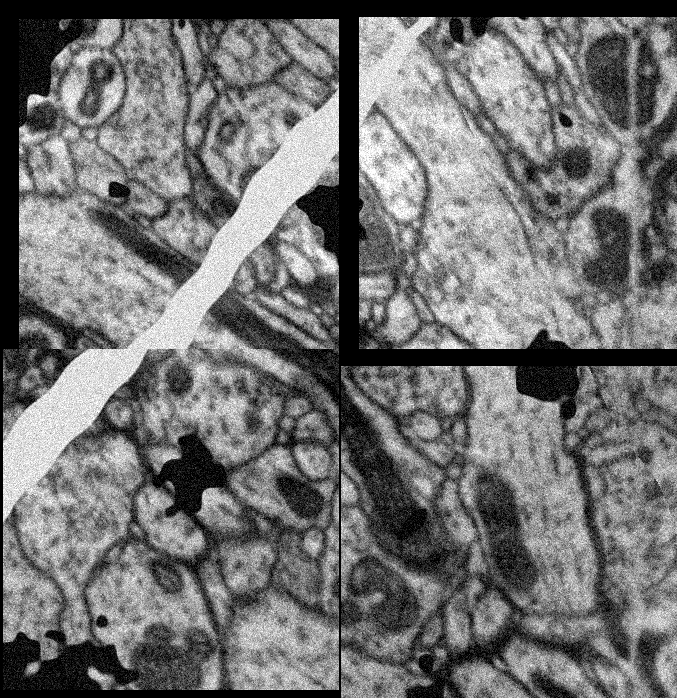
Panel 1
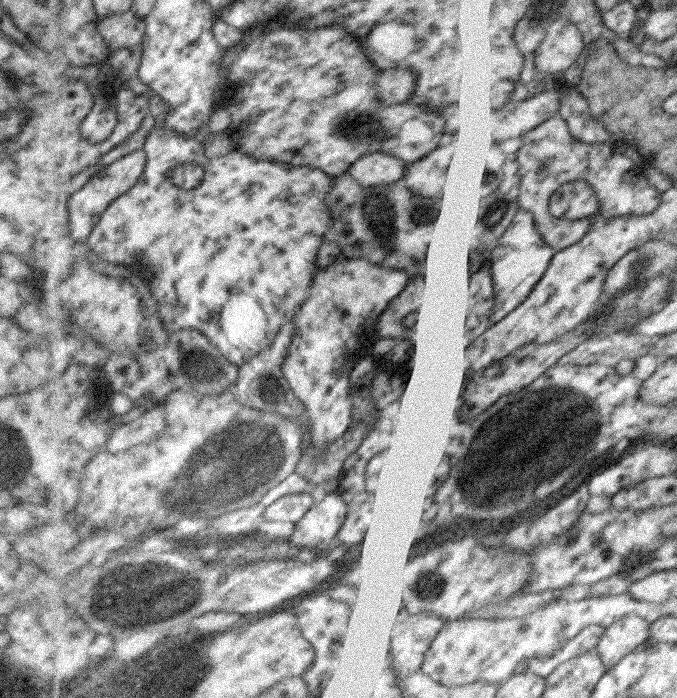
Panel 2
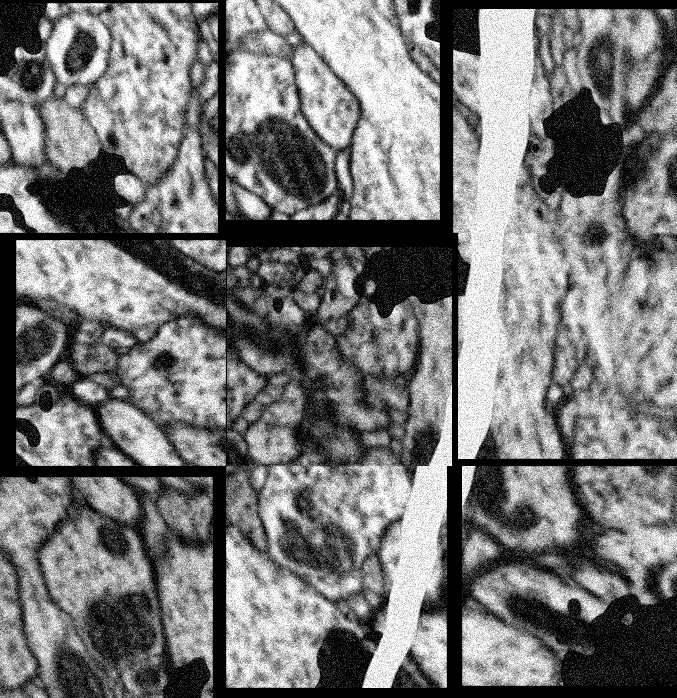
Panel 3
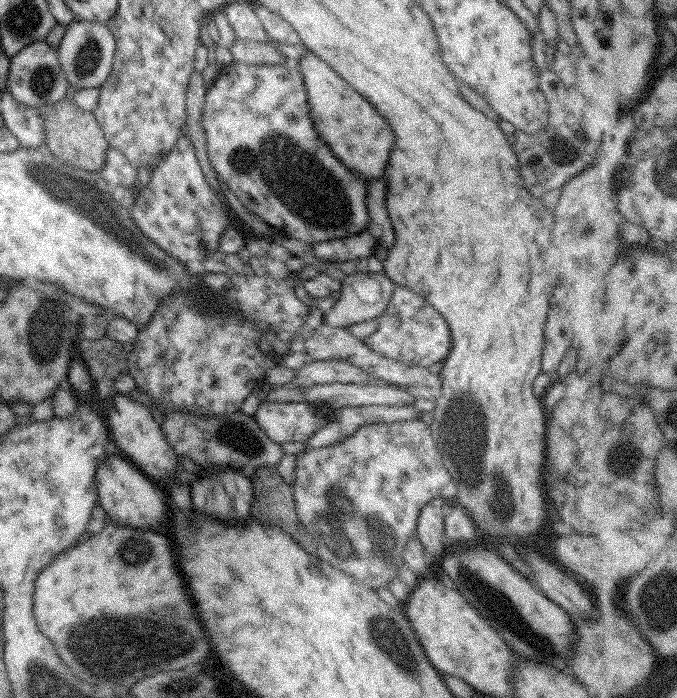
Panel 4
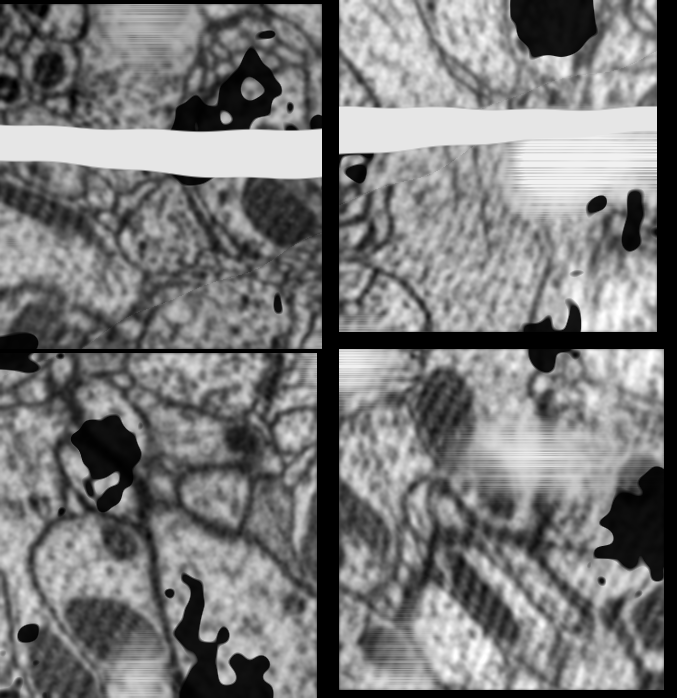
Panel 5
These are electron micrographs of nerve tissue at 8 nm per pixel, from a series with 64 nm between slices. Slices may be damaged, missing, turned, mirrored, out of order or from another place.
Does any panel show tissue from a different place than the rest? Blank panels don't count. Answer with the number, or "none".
2

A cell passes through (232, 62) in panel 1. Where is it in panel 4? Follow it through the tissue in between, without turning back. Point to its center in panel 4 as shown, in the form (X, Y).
(240, 17)

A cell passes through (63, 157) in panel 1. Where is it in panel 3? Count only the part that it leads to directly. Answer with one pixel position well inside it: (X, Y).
(21, 126)

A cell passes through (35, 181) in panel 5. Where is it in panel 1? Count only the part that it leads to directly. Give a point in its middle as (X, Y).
(94, 172)

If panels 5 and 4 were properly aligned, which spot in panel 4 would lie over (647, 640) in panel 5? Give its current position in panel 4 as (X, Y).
(657, 618)

